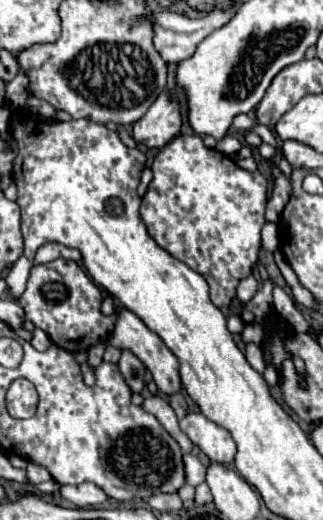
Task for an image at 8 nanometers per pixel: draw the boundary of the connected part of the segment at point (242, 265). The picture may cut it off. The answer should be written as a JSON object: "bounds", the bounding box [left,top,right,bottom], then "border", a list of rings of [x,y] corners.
{"bounds":[141,135,267,307],"border":[[[179,135],[169,141],[157,153],[151,169],[153,181],[141,205],[141,219],[149,235],[207,281],[217,307],[229,305],[239,281],[253,271],[259,259],[267,179],[259,171],[241,169],[221,151],[205,147],[199,135]]]}

